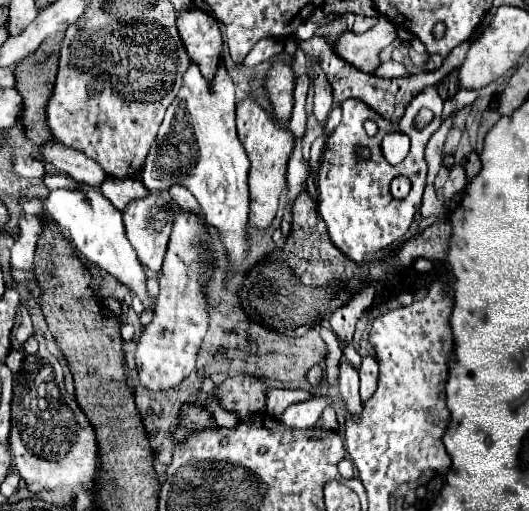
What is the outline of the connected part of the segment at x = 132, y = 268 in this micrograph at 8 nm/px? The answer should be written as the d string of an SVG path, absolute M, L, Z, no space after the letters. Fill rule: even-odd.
M83 184L79 190L53 190L45 198L23 198L21 196L17 202L25 214L51 218L55 224L65 226L83 260L99 266L109 276L117 278L123 286L127 286L141 300L145 310L151 310L155 306L155 300L147 292L145 270L139 264L135 250L131 248L131 244L125 236L123 218L121 218L119 210L115 210L111 206L111 202L105 196L101 196L101 192L97 188Z

